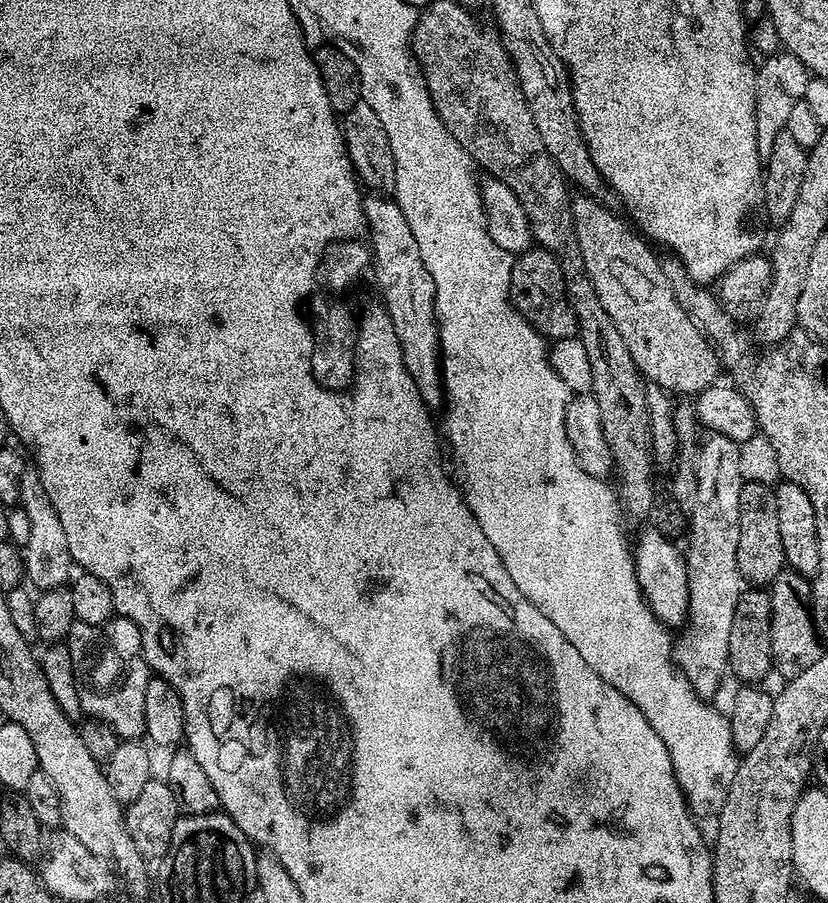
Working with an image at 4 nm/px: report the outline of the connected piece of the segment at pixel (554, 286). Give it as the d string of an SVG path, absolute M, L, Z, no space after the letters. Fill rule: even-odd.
M533 246L513 259L508 298L549 341L575 337L580 331L580 323L564 289L564 278L560 275L560 260L550 250Z

